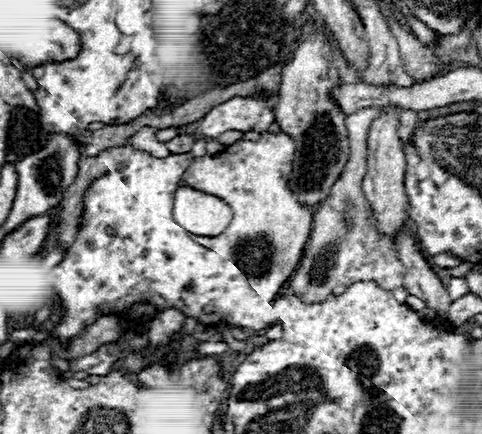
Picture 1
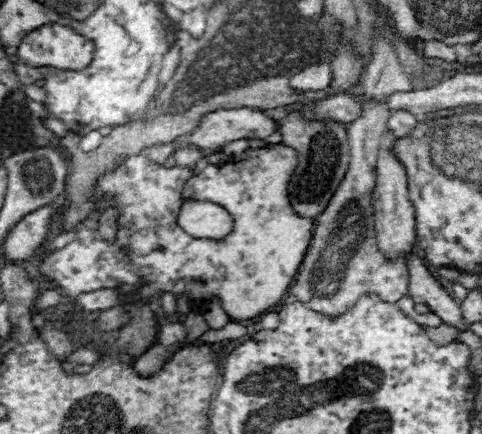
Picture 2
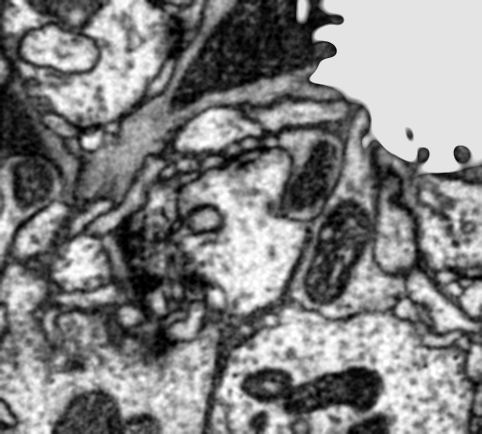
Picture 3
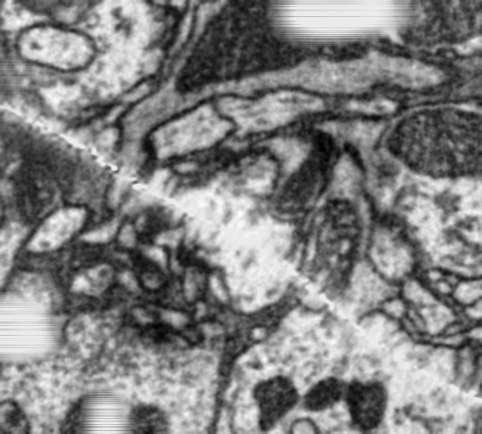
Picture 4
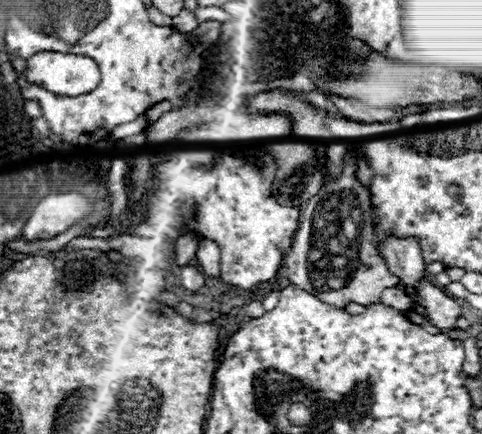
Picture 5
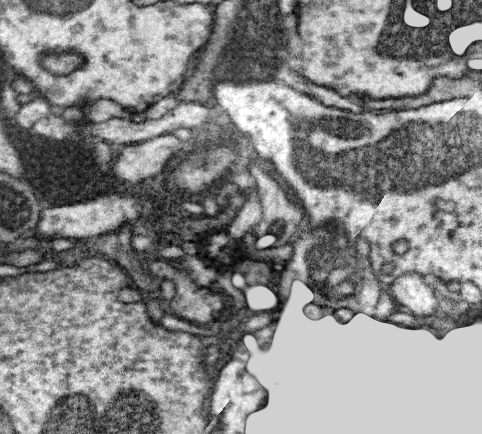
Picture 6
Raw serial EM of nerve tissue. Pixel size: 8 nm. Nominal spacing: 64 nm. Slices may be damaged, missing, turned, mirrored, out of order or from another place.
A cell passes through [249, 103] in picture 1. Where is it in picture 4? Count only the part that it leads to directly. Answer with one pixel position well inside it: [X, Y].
[198, 131]

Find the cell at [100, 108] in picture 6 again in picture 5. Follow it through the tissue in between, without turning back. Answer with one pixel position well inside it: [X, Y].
[134, 128]

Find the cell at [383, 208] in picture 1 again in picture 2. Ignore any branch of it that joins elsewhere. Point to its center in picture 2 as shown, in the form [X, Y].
[395, 217]

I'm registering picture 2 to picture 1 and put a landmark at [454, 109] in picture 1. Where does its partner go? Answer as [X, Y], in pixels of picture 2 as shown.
[461, 116]

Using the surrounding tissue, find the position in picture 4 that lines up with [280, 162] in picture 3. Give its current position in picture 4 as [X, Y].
[274, 159]

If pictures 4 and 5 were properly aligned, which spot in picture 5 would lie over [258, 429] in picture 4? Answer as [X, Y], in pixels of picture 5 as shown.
[253, 411]

